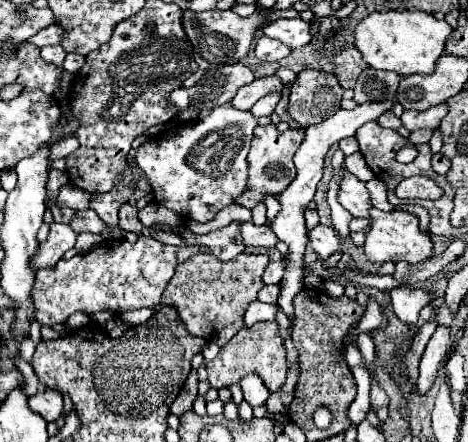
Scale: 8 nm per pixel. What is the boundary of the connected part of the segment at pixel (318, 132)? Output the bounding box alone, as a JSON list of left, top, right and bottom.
[269,100,395,364]

